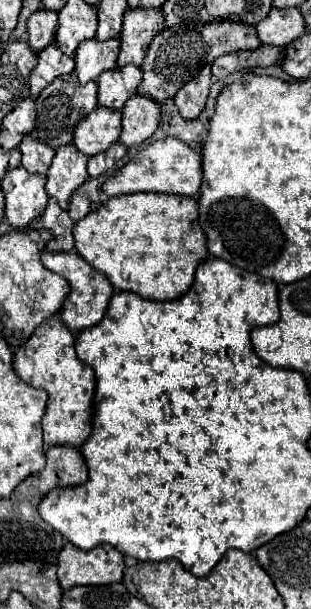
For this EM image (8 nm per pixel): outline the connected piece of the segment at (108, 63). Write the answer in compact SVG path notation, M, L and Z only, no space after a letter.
M98 38L84 40L76 48L74 74L82 84L96 80L98 74L116 68L118 52L120 52L120 38L110 38L104 42L100 42Z

